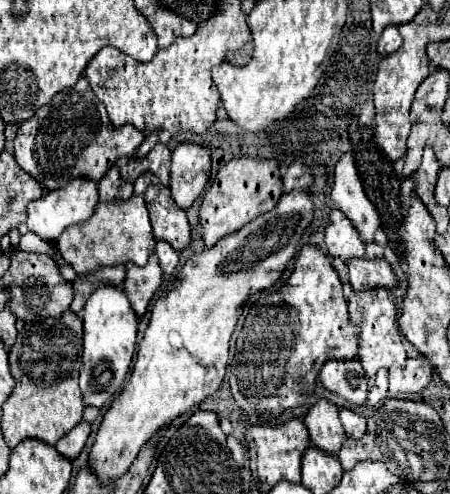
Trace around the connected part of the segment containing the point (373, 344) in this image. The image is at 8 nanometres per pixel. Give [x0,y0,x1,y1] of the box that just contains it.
[347,289,405,385]

